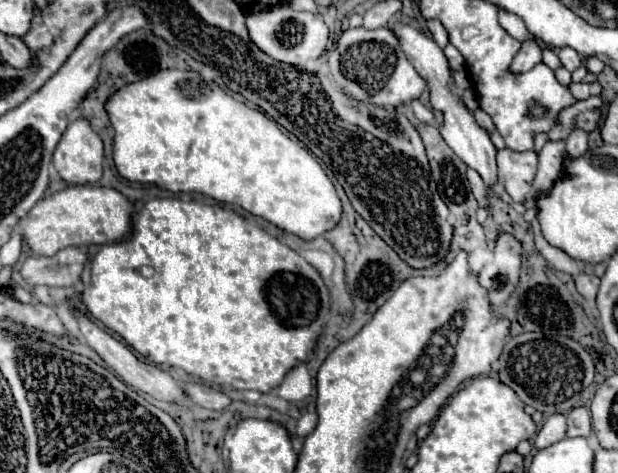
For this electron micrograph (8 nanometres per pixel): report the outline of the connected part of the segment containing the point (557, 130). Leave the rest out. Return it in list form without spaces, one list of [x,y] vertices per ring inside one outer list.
[[[590,96],[590,98],[586,98],[586,100],[576,100],[574,104],[562,108],[562,110],[558,112],[556,124],[554,124],[554,126],[550,128],[550,132],[548,132],[548,138],[552,138],[552,140],[564,138],[564,140],[566,140],[566,136],[572,132],[574,118],[576,118],[578,114],[586,112],[586,110],[594,110],[594,108],[598,108],[600,104],[602,104],[602,100],[600,100],[598,96]]]

